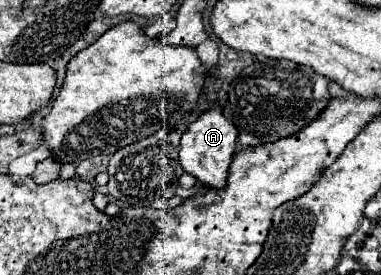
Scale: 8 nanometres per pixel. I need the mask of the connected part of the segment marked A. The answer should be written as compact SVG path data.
M215 105L207 113L203 113L181 137L181 151L179 161L185 173L193 175L203 187L207 189L223 189L227 183L227 171L231 159L237 151L237 129L235 125L223 115L221 107Z

